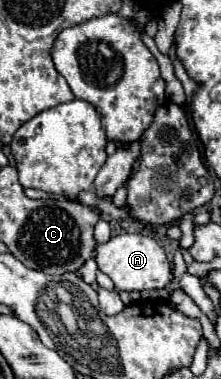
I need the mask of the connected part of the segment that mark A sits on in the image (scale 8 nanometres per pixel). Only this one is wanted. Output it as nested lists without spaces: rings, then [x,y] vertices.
[[[119,234],[111,236],[109,242],[95,248],[95,260],[103,274],[107,274],[115,288],[121,290],[159,290],[165,288],[173,274],[165,250],[145,234]]]

